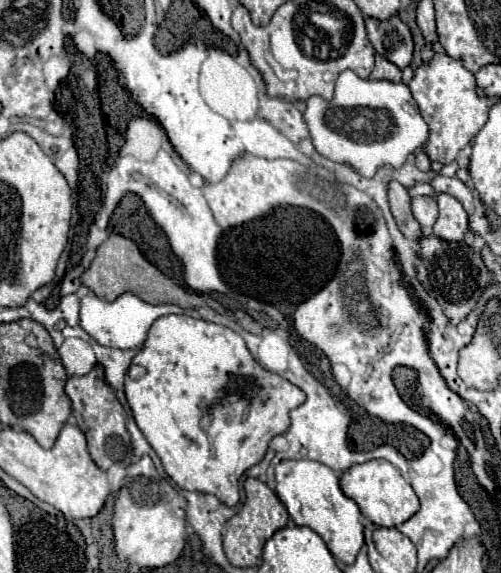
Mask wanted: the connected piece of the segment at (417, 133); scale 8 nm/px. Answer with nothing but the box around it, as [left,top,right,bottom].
[305,71,429,177]

